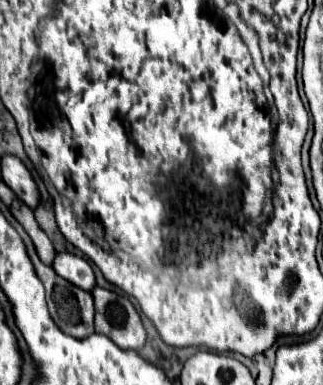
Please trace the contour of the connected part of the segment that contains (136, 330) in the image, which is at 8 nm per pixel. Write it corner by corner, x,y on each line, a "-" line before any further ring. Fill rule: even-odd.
96,286
92,290
94,306
96,306
96,332
108,336
122,350
140,350
146,344
146,328
134,304
124,294
116,294
112,290

